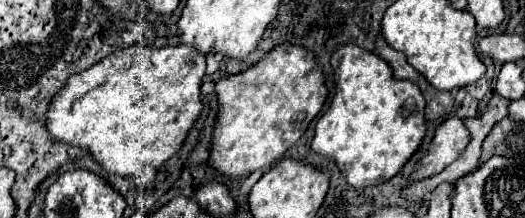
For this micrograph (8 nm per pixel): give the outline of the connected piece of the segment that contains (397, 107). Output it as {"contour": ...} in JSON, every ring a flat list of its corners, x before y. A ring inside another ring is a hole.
{"contour":[[341,46,331,58,335,70,335,98,329,110,321,116,315,126,315,138,311,148,317,154,329,156,337,162,345,180,353,188,367,188,373,184,383,184,397,176,407,160,417,152,425,138,425,100,419,86,409,80,395,80,391,66,383,62,377,54,365,52,359,46]]}

